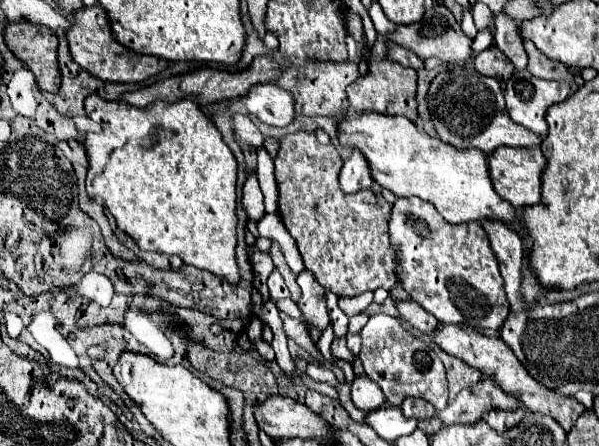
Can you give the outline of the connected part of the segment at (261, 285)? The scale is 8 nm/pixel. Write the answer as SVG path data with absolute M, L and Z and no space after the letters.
M253 256L251 258L254 273L254 287L261 294L263 302L270 299L267 287L267 279L274 270L274 264L269 256Z

